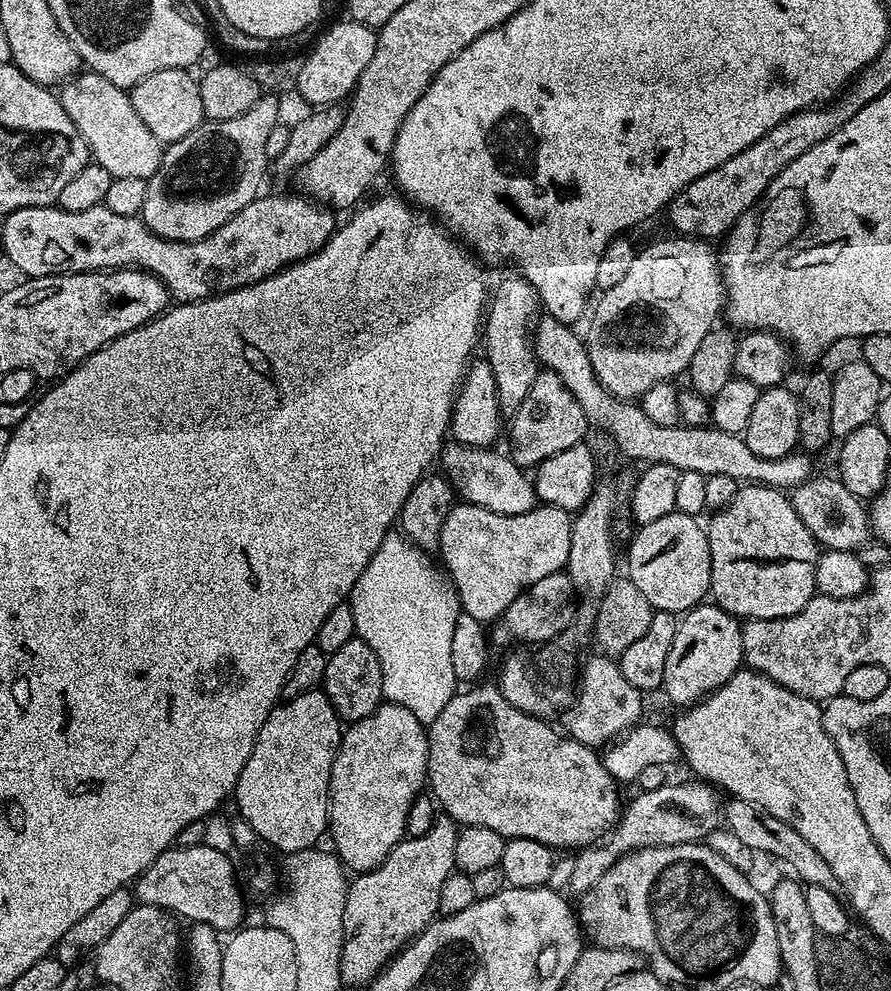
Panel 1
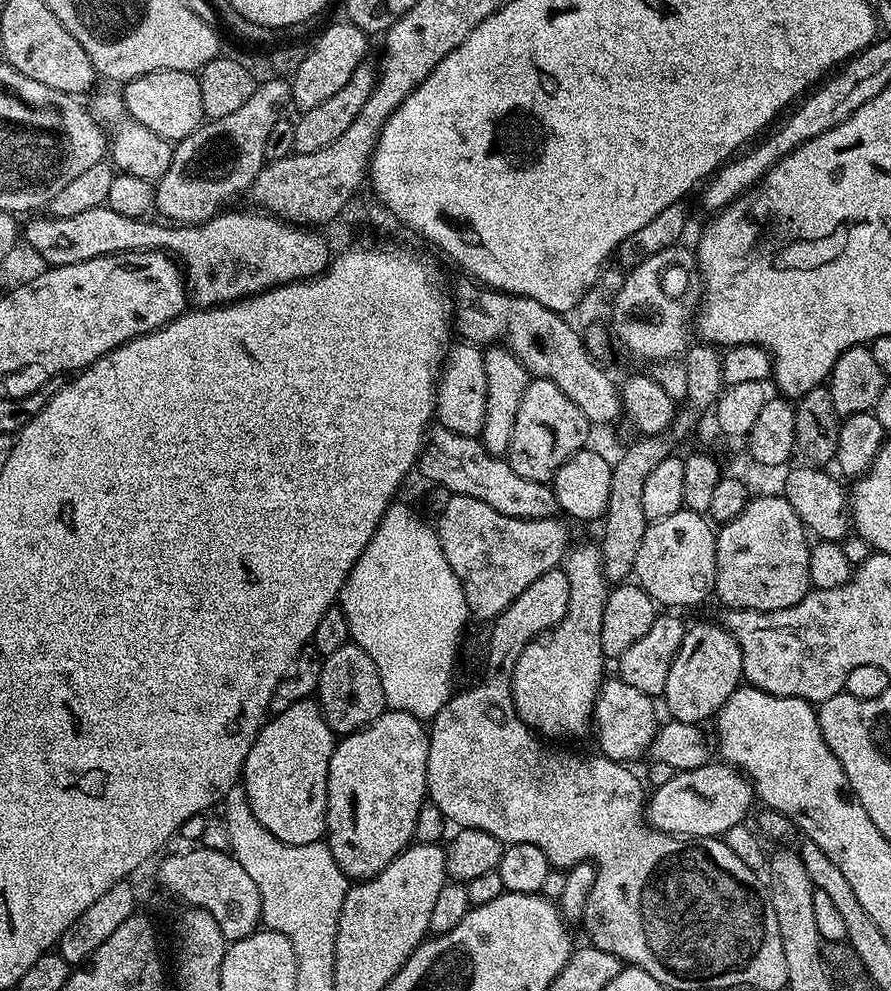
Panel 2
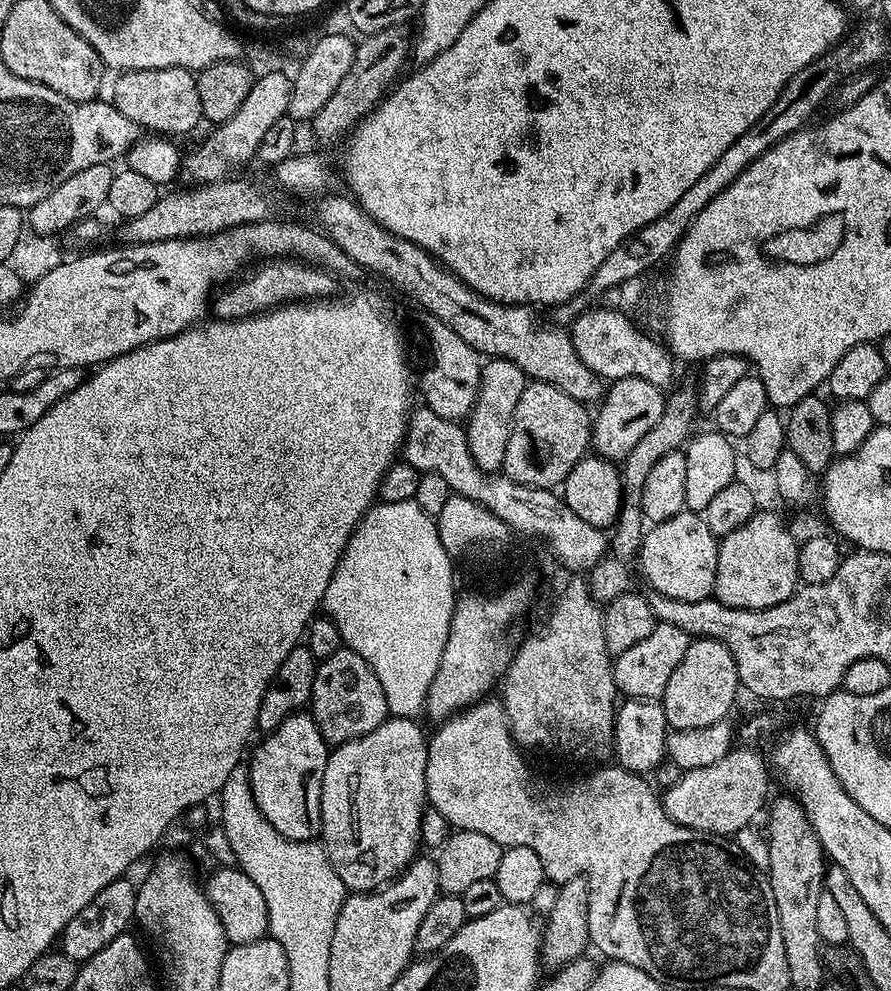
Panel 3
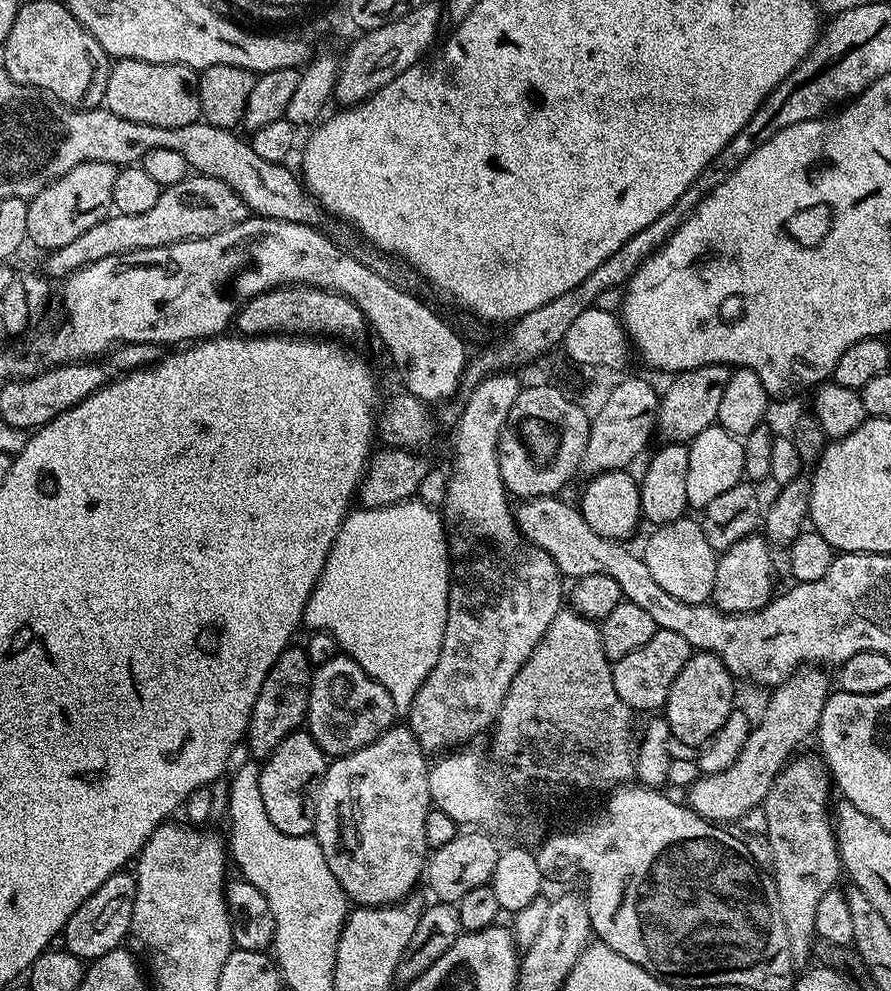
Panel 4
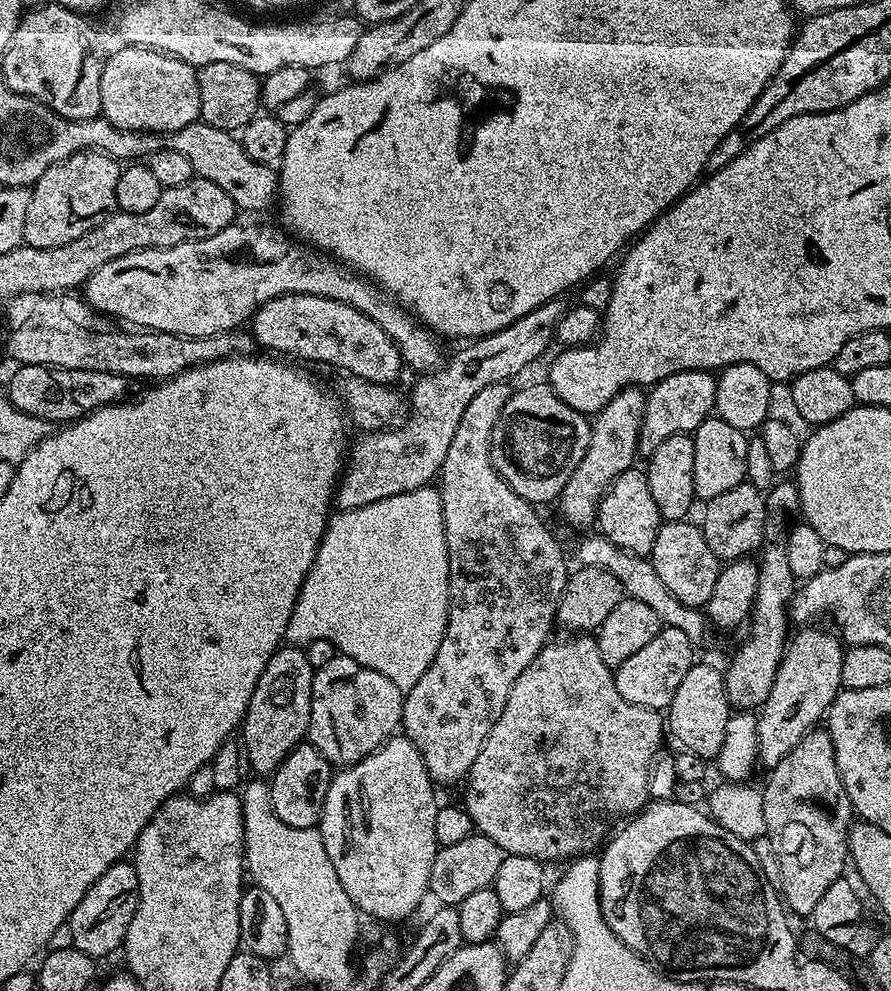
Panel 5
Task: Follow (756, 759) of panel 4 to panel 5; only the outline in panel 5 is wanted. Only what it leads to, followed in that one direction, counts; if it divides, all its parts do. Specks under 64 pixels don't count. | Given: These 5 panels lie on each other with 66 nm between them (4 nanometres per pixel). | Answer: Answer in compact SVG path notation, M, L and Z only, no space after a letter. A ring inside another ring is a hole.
M808 626L791 637L785 654L780 659L778 674L766 702L760 705L756 718L758 726L758 760L765 769L772 769L806 738L806 734L825 719L829 706L842 690L842 658L846 648L835 631L819 632Z

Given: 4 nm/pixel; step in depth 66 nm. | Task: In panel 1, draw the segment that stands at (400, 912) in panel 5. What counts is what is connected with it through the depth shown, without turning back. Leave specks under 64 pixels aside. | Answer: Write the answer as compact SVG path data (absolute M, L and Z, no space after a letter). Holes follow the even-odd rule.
M381 703L366 718L355 721L340 737L328 791L328 832L331 847L345 869L353 873L371 872L406 836L406 814L417 796L425 791L428 778L428 734L425 725L397 704Z

